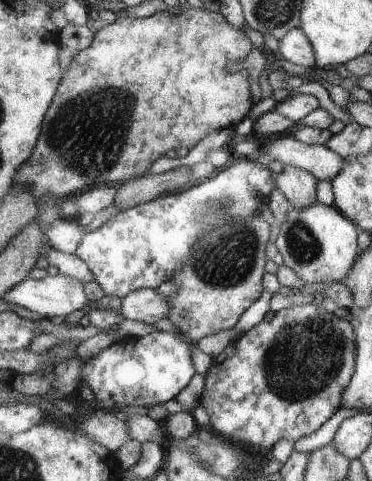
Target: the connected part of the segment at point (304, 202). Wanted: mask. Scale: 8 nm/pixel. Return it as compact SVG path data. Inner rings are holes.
M286 166L276 176L277 189L280 190L296 210L305 210L318 203L316 185L318 178L309 171L294 166Z

